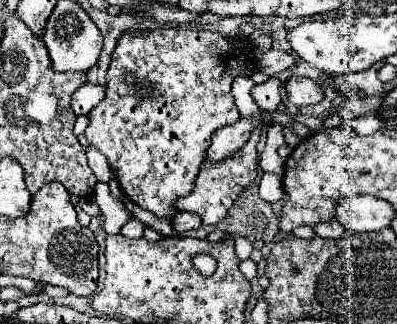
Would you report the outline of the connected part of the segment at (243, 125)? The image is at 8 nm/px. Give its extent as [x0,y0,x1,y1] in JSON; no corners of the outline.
[207,118,259,164]

